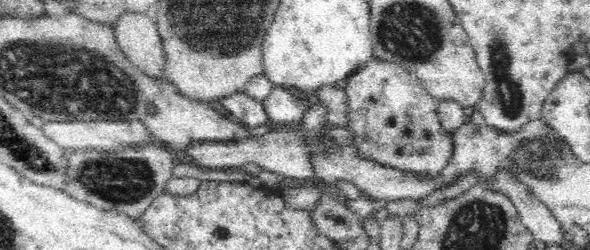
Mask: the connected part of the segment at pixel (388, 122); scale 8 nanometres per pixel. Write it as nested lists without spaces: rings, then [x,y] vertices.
[[[373,60],[357,70],[348,79],[347,97],[349,97],[349,117],[351,130],[356,136],[356,146],[361,155],[373,158],[379,163],[417,173],[436,175],[446,167],[451,158],[452,137],[442,133],[439,101],[423,88],[419,77],[409,73],[402,66],[392,62]]]

